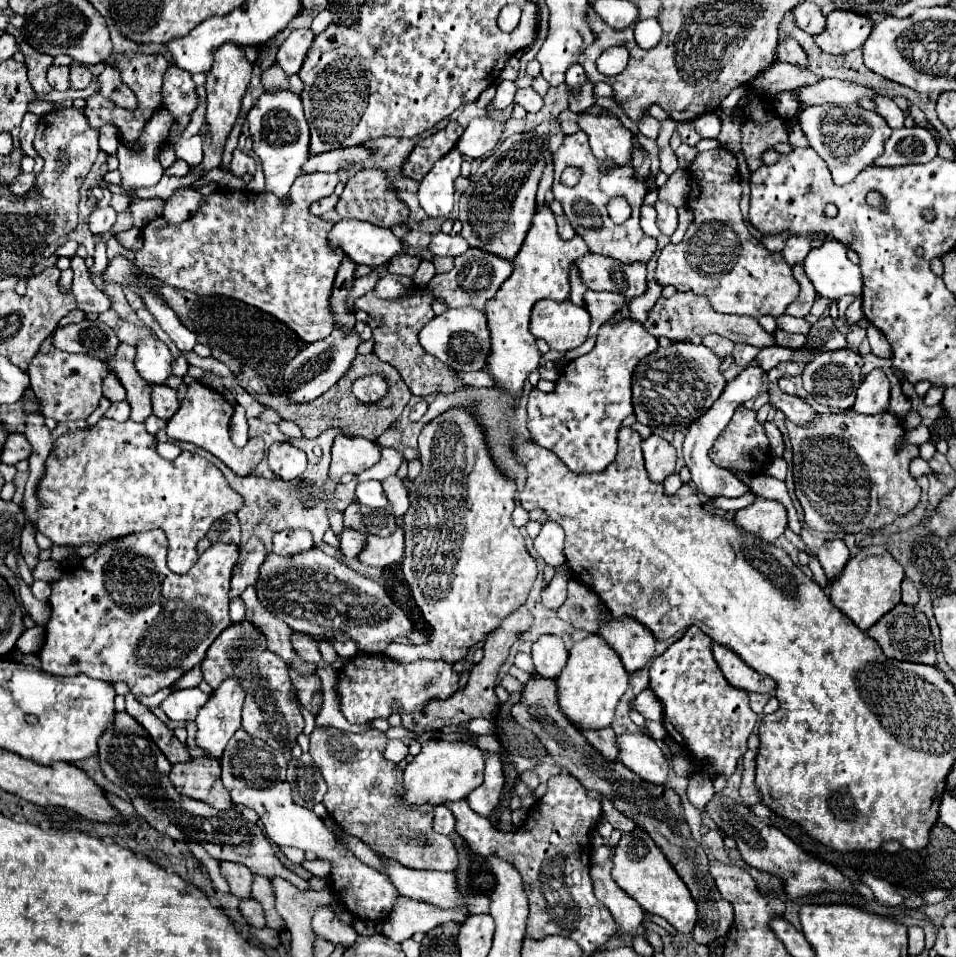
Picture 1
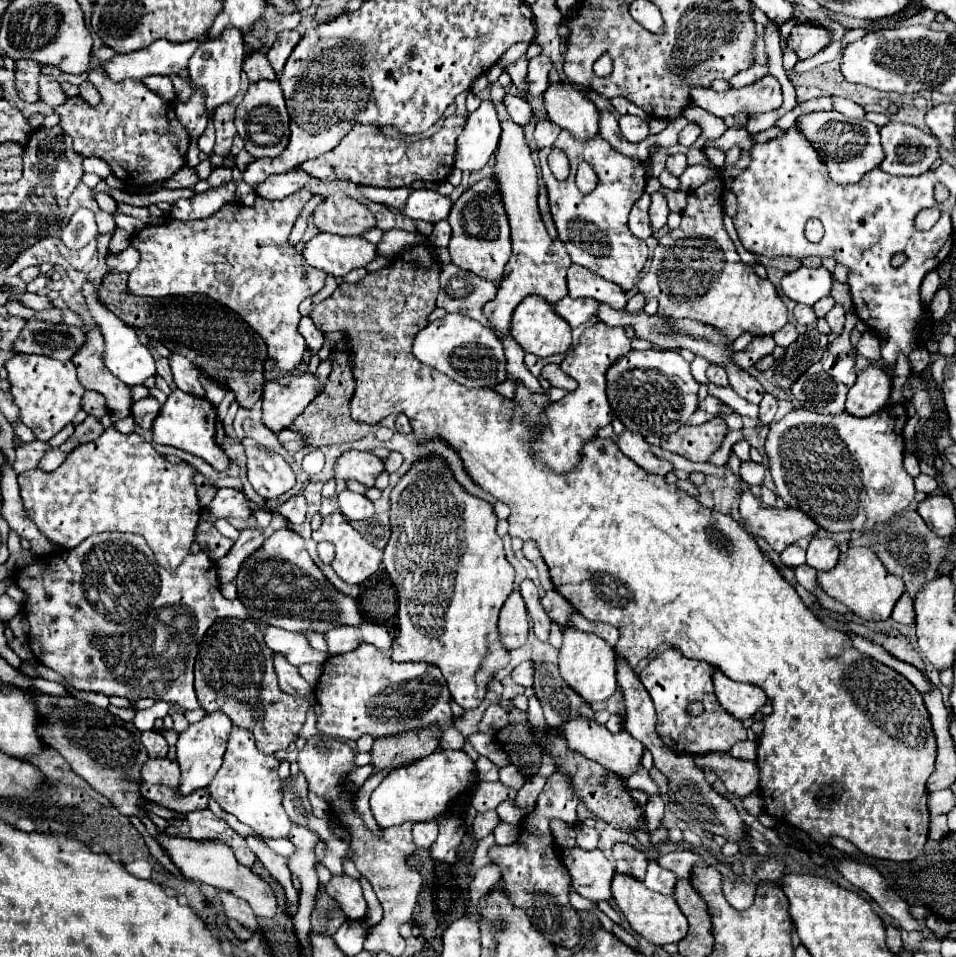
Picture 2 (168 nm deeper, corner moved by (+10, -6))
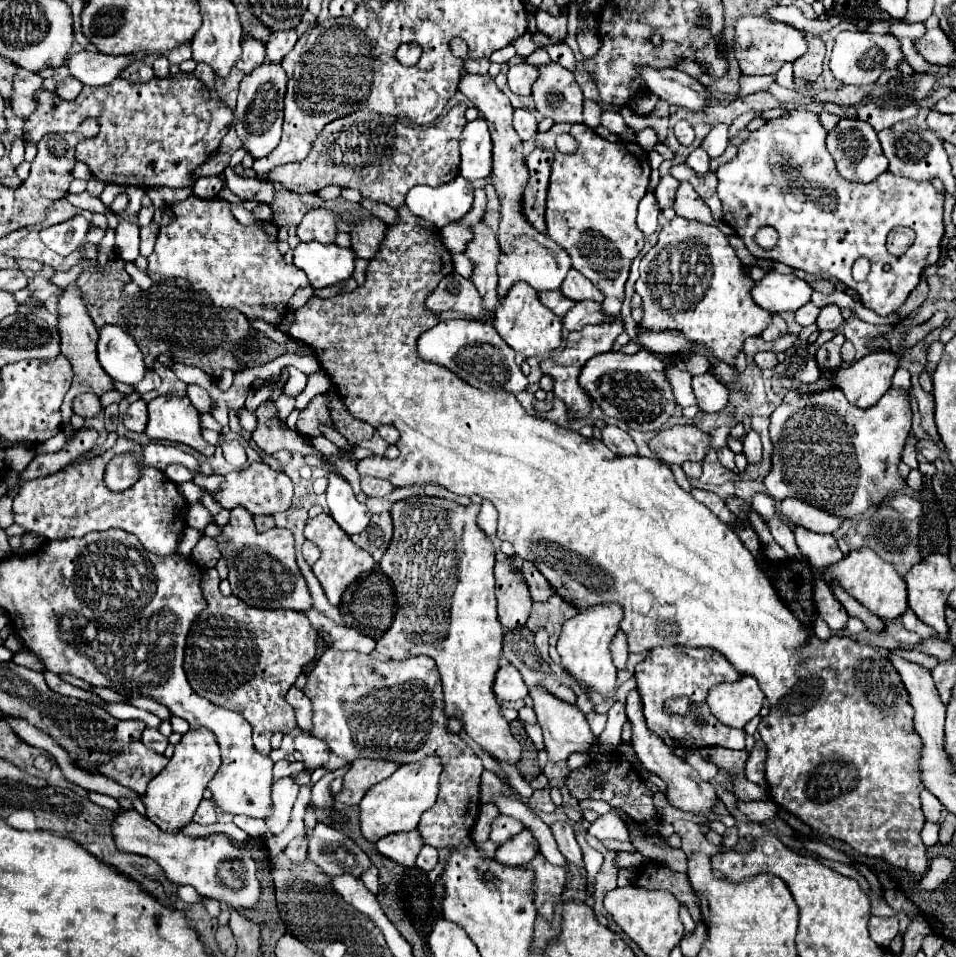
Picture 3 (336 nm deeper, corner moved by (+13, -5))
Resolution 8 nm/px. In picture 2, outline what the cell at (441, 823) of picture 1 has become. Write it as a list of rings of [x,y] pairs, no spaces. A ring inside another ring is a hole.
[[[435,820],[413,824],[413,840],[417,848],[429,848],[437,840],[437,832],[439,832],[439,826]]]

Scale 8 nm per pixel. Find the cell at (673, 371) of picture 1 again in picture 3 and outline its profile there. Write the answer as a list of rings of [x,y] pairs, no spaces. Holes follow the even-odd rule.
[[[638,351],[634,355],[624,353],[602,353],[582,367],[580,383],[586,387],[586,393],[600,405],[600,409],[618,421],[624,421],[628,425],[638,425],[642,431],[656,431],[660,429],[676,411],[676,401],[672,395],[672,389],[664,377],[664,363],[648,353]]]

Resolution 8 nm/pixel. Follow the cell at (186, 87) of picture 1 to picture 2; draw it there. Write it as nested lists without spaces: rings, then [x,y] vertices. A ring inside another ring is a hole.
[[[149,76],[149,78],[143,78],[143,84],[145,84],[149,90],[157,92],[165,102],[175,104],[177,92],[175,92],[173,82],[171,82],[169,76]]]

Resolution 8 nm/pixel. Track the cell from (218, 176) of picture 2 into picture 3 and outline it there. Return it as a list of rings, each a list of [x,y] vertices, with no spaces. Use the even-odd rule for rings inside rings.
[[[216,175],[212,177],[198,177],[196,183],[192,185],[192,193],[200,199],[212,199],[218,195],[218,191],[224,187],[224,181]]]

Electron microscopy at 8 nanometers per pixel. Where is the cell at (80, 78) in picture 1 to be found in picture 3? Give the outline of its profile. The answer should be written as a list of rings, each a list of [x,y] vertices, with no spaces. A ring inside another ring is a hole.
[[[18,69],[14,75],[14,95],[10,97],[12,113],[18,117],[32,115],[36,109],[34,95],[38,89],[42,89],[42,77],[32,71]]]

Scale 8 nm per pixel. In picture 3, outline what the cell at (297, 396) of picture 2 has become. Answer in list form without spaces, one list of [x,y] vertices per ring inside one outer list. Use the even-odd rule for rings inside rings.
[[[264,401],[256,409],[258,417],[258,429],[254,431],[252,439],[260,447],[264,455],[274,455],[280,449],[289,449],[291,452],[299,452],[302,455],[322,455],[315,447],[306,445],[304,439],[286,427],[280,427],[278,419],[274,417],[276,409],[272,401]]]

